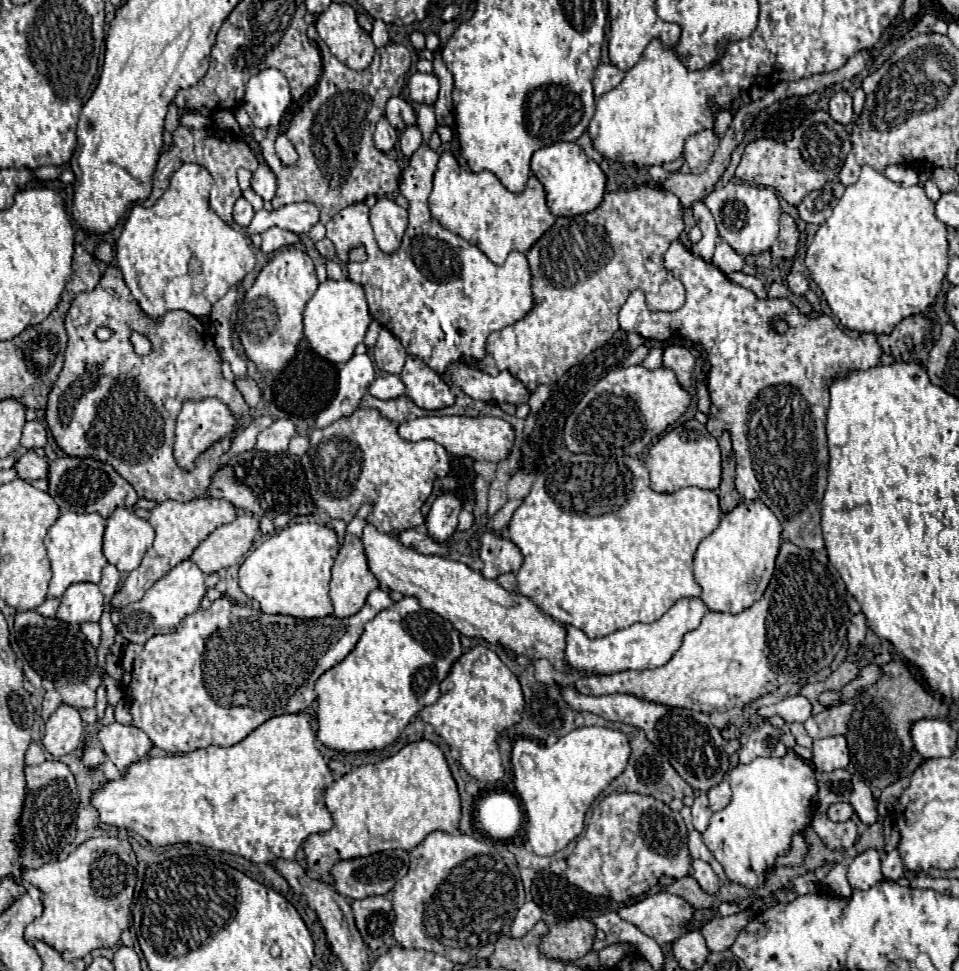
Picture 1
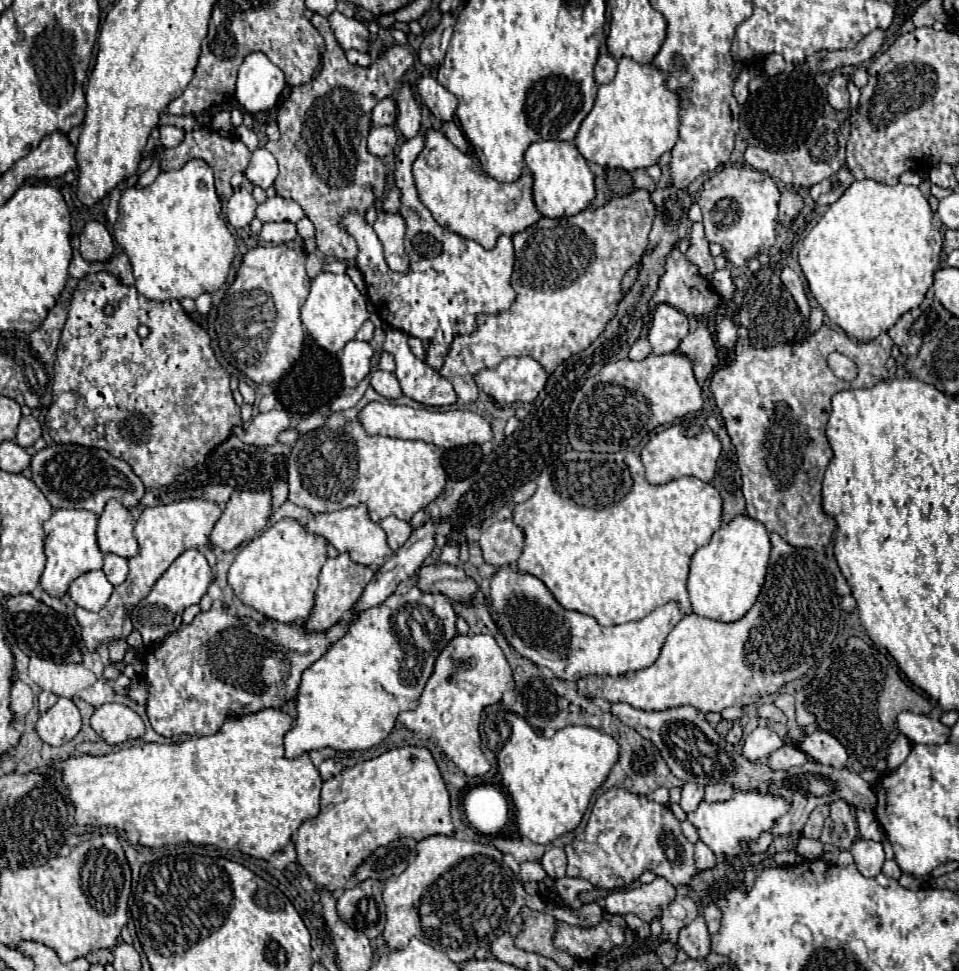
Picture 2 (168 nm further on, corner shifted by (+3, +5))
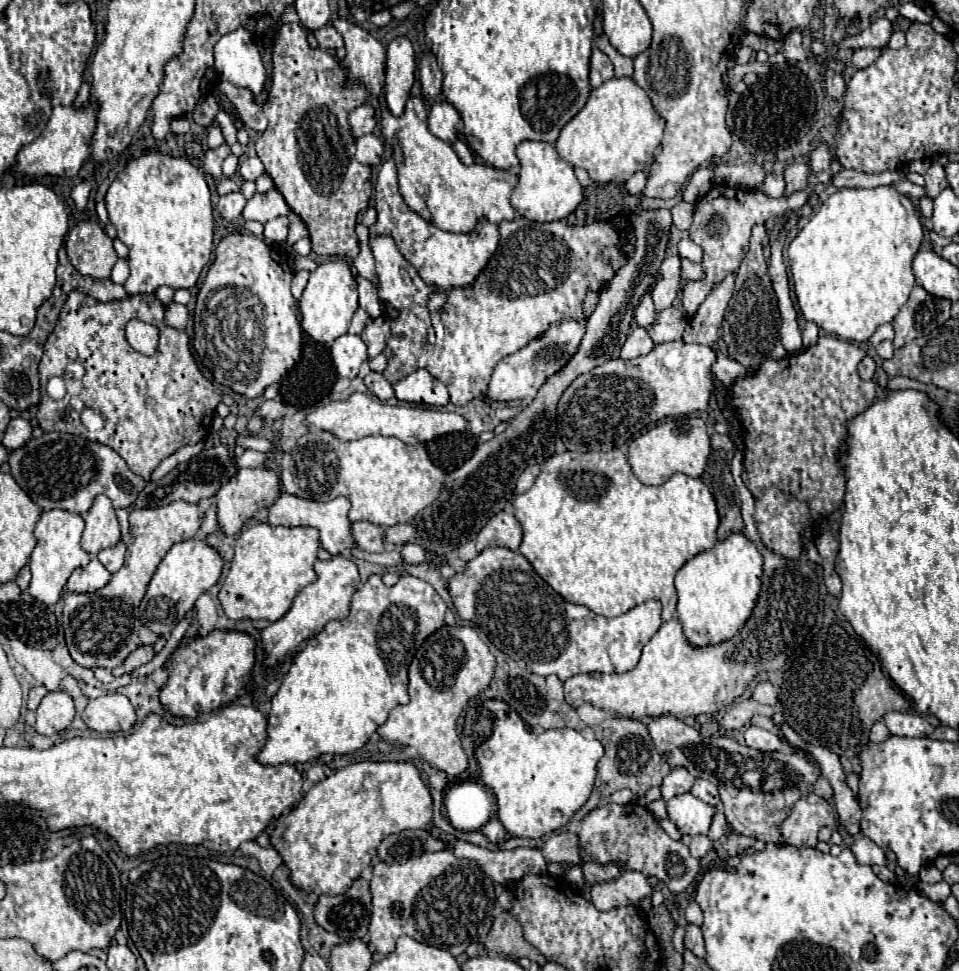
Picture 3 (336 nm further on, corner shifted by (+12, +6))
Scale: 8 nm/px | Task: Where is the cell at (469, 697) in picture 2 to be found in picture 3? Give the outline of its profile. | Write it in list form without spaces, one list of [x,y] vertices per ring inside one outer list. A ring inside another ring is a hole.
[[[442,626],[426,638],[408,668],[410,704],[390,712],[378,734],[386,742],[414,746],[434,768],[458,776],[468,768],[468,756],[456,730],[456,722],[470,698],[486,690],[496,672],[496,658],[470,626]]]

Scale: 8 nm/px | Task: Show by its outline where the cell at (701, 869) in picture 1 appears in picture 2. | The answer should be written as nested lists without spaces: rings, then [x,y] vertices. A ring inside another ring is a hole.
[[[703,841],[695,843],[695,865],[697,865],[699,871],[715,867],[715,855]]]

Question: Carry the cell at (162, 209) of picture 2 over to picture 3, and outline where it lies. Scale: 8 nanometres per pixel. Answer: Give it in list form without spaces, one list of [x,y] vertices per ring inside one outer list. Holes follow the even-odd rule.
[[[158,152],[142,154],[128,162],[128,166],[116,176],[106,192],[106,208],[112,224],[116,226],[118,238],[128,246],[130,276],[124,282],[128,294],[152,294],[160,286],[174,290],[194,288],[206,264],[210,262],[214,246],[214,218],[212,200],[202,170],[192,166],[186,158],[164,156]]]

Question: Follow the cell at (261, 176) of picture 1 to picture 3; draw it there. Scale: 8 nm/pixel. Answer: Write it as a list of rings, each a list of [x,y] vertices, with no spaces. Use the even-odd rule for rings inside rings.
[[[244,154],[240,158],[240,166],[238,166],[238,172],[244,180],[256,180],[258,176],[264,174],[264,164],[260,162],[260,158],[256,154]]]

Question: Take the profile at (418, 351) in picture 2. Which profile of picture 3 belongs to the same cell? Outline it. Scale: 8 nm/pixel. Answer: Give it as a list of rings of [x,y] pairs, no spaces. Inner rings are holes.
[[[616,216],[610,220],[594,220],[592,224],[584,226],[570,226],[566,220],[558,222],[532,222],[526,218],[516,218],[512,222],[502,222],[500,224],[500,244],[488,266],[482,270],[482,274],[476,278],[472,288],[458,288],[448,292],[448,302],[444,306],[444,312],[438,314],[444,330],[436,332],[432,314],[426,308],[428,302],[428,292],[432,286],[426,286],[424,280],[418,276],[418,272],[410,266],[410,262],[398,252],[392,236],[388,234],[374,234],[370,236],[370,250],[376,260],[376,274],[378,274],[378,296],[382,302],[392,304],[394,308],[400,310],[400,316],[392,320],[392,338],[388,340],[386,346],[386,356],[388,356],[388,366],[384,370],[384,376],[388,382],[398,382],[406,374],[426,368],[434,378],[442,380],[448,386],[450,392],[450,402],[454,406],[464,406],[472,402],[476,396],[486,392],[490,372],[494,364],[520,350],[532,338],[540,338],[544,330],[548,330],[550,324],[554,322],[564,322],[568,318],[576,318],[576,322],[586,322],[584,314],[584,298],[588,292],[600,292],[602,286],[614,276],[612,266],[608,266],[608,258],[602,256],[604,246],[616,246],[626,254],[622,242],[620,242],[620,232],[628,226],[626,216]],[[402,268],[406,268],[410,276],[410,284],[404,282],[402,278]]]

